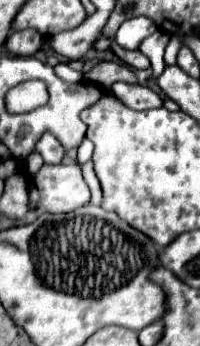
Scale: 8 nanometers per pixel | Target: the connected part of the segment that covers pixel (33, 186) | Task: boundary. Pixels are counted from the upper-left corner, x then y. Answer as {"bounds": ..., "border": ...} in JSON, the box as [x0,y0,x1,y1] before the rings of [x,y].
{"bounds":[30,165,90,215],"border":[[[44,165],[30,179],[30,211],[34,215],[42,213],[70,213],[76,207],[84,207],[90,203],[88,185],[82,179],[80,165]]]}

